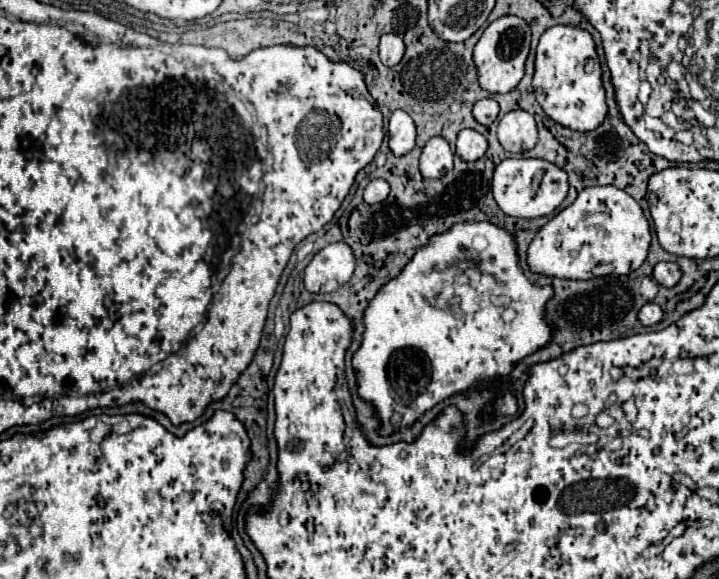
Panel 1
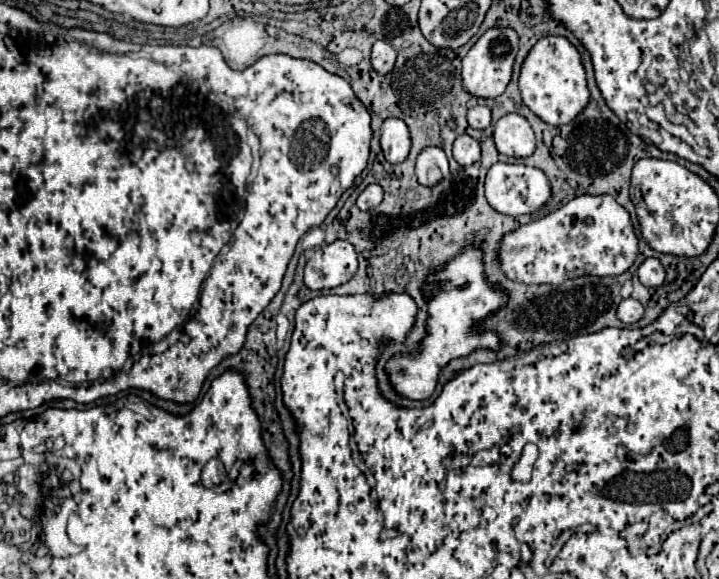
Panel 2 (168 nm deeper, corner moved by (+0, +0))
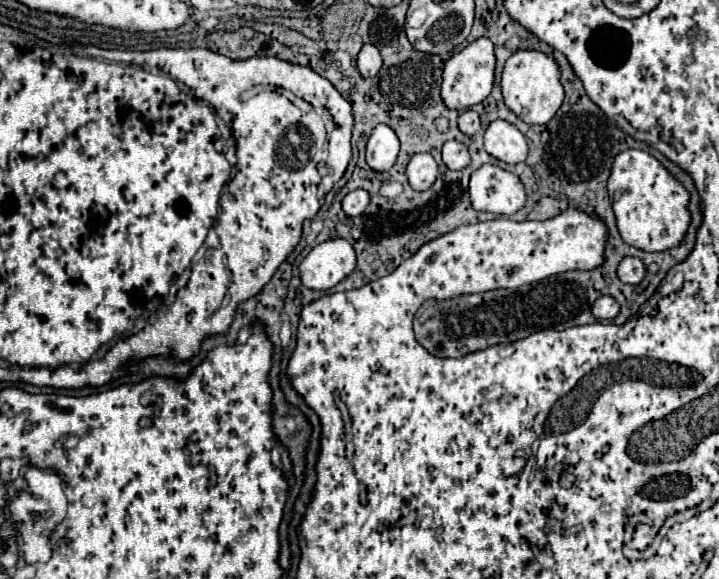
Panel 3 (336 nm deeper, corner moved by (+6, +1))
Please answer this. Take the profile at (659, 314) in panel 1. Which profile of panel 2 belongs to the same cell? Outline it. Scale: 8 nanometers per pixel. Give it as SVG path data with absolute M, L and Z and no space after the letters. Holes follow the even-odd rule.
M625 298L621 300L621 304L617 306L617 318L623 322L623 324L633 324L633 322L639 322L643 316L643 306L633 300L633 298Z

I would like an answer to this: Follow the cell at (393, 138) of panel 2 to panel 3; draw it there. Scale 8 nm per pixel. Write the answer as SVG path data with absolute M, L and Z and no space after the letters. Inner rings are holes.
M377 125L367 141L367 163L375 171L389 171L399 155L399 139L389 125Z

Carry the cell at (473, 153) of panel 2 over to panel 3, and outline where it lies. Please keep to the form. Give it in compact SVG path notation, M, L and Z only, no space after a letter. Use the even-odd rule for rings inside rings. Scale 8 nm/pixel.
M451 139L443 145L443 163L449 169L463 169L469 165L469 161L471 157L469 157L469 149L465 143Z

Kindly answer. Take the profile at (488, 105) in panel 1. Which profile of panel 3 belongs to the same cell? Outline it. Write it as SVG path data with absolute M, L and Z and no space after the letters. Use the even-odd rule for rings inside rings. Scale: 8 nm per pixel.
M467 109L459 115L459 129L465 135L475 135L481 129L481 121L479 121L479 113L473 109Z

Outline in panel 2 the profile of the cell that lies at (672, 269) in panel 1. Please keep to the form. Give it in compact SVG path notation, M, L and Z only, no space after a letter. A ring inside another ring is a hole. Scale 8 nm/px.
M645 258L637 268L637 278L643 286L661 286L665 280L665 268L655 258Z

